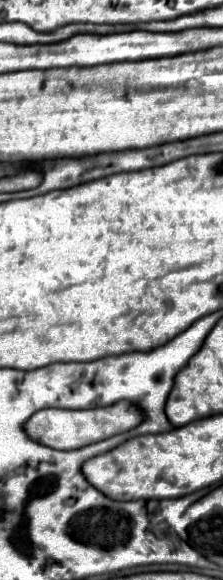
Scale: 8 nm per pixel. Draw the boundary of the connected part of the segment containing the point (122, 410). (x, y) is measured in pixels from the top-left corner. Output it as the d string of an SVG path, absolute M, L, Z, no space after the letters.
M117 402L113 406L105 408L91 408L91 410L61 410L61 408L45 408L35 412L29 422L25 424L27 434L55 450L77 450L87 444L95 444L99 440L107 440L115 434L127 432L135 428L141 422L141 412L139 408L131 406L129 402Z

